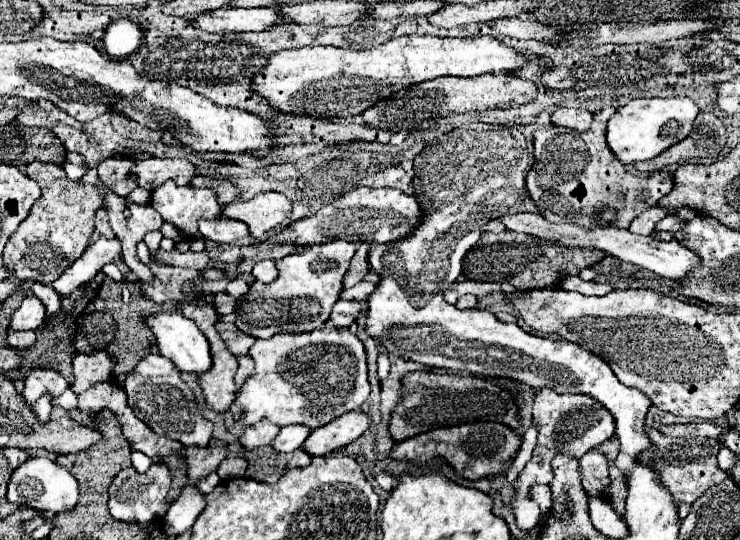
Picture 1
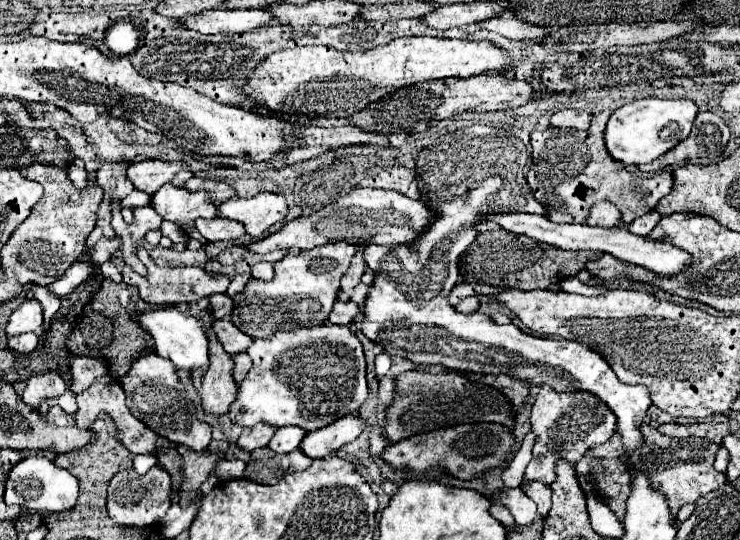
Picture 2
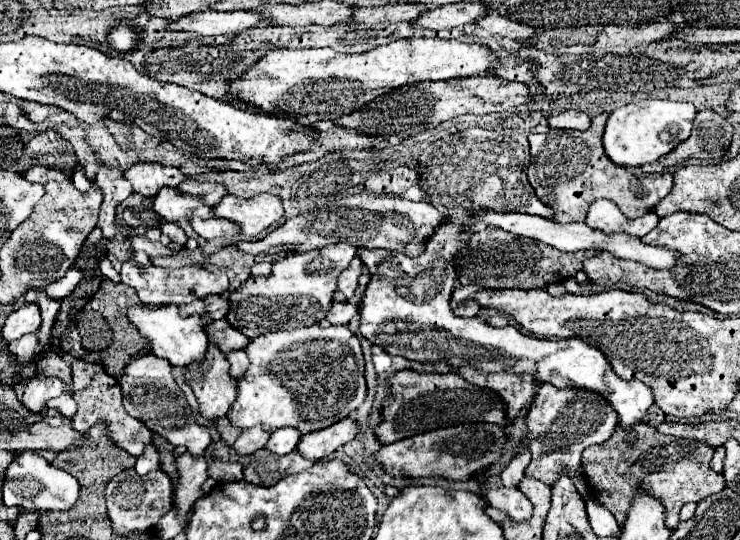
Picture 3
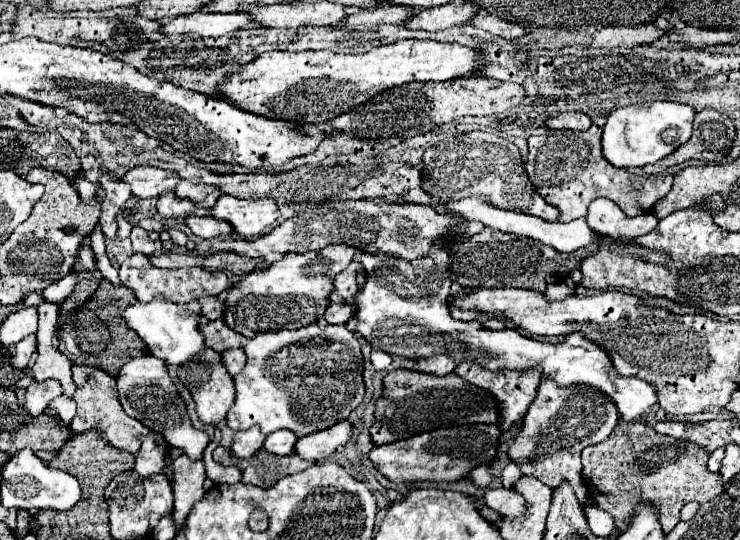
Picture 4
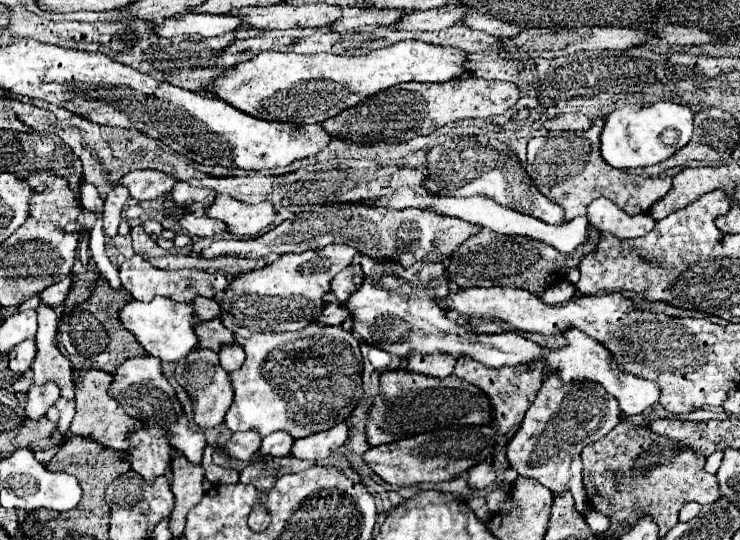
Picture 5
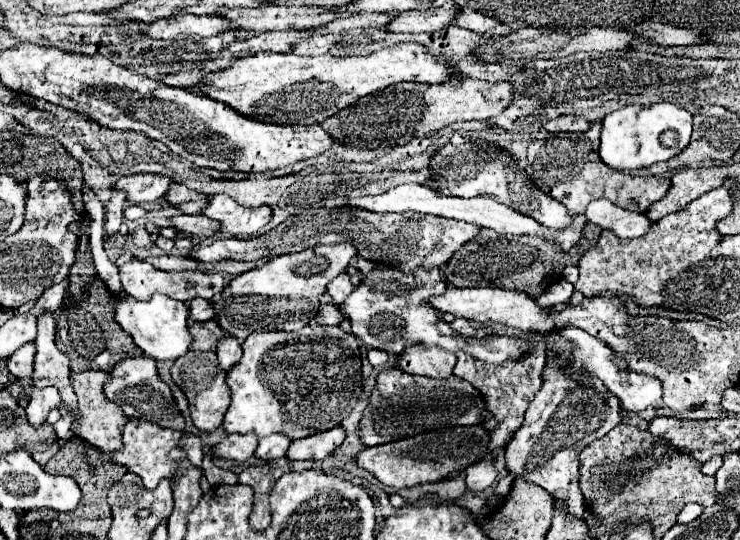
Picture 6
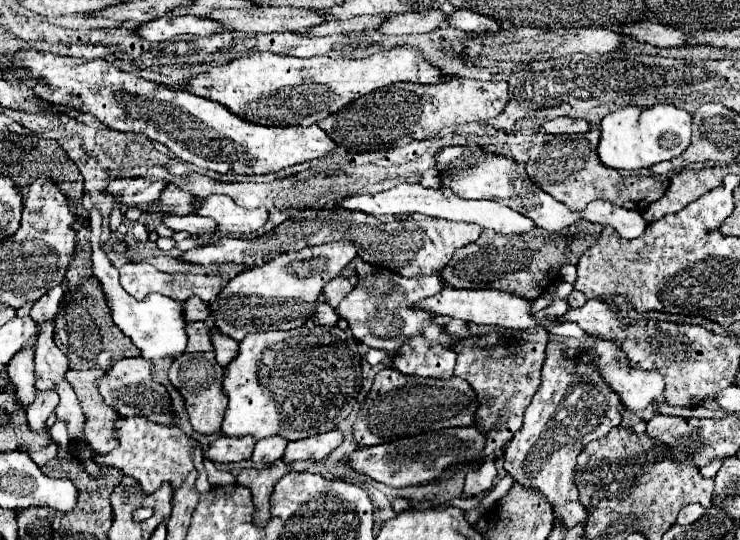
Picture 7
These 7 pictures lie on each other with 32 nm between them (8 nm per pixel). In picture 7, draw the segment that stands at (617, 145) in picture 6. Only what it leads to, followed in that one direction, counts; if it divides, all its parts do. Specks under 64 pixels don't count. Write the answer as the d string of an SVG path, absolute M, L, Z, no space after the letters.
M656 104L646 108L638 116L636 106L626 106L616 110L600 122L600 144L598 158L604 166L616 170L640 170L650 168L658 162L672 160L680 156L690 144L690 126L692 116L686 110L680 110L672 104Z

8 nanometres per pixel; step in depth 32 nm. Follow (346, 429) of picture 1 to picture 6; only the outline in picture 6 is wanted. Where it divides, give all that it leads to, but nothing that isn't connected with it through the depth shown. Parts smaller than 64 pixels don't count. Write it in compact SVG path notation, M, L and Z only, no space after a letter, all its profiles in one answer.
M332 428L330 432L320 432L318 436L308 436L302 440L294 440L286 452L288 460L324 460L328 458L342 442L344 430Z

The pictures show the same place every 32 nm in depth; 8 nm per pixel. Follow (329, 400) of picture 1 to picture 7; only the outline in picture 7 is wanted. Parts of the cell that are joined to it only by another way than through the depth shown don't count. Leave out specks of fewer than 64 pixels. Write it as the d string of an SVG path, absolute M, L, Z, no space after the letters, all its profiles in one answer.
M308 324L286 332L246 334L236 358L224 368L222 390L228 396L228 406L222 434L302 440L330 432L352 412L360 388L358 344L336 326Z

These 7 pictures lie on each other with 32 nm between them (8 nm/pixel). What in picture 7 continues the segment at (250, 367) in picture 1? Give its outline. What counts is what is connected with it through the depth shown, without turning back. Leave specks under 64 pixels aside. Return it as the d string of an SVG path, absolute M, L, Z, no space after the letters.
M212 332L212 342L214 342L214 354L216 354L216 362L224 368L226 362L230 362L234 358L234 354L238 352L238 342L232 340L230 336L222 336L220 332Z

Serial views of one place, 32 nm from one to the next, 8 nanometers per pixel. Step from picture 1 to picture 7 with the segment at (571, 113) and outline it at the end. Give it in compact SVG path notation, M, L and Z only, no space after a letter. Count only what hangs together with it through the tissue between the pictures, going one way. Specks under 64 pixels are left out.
M554 118L544 124L546 134L584 134L590 130L586 120L580 118Z

